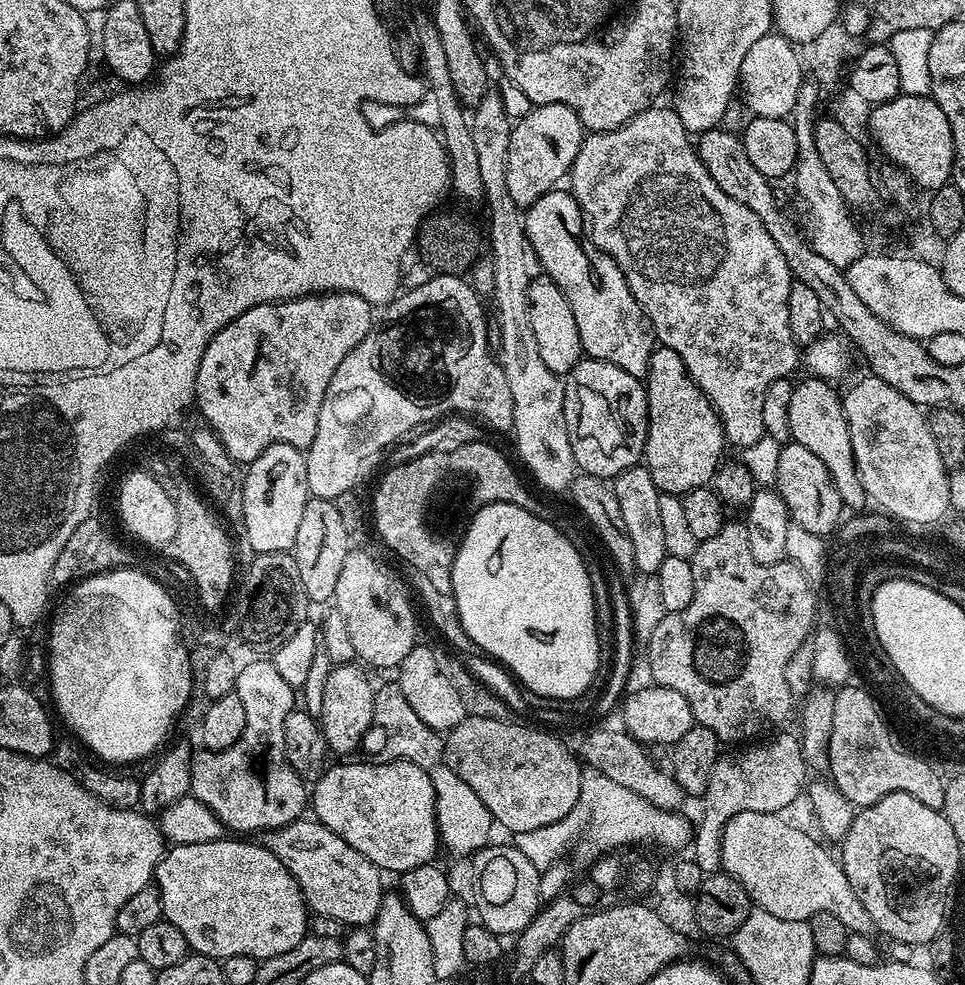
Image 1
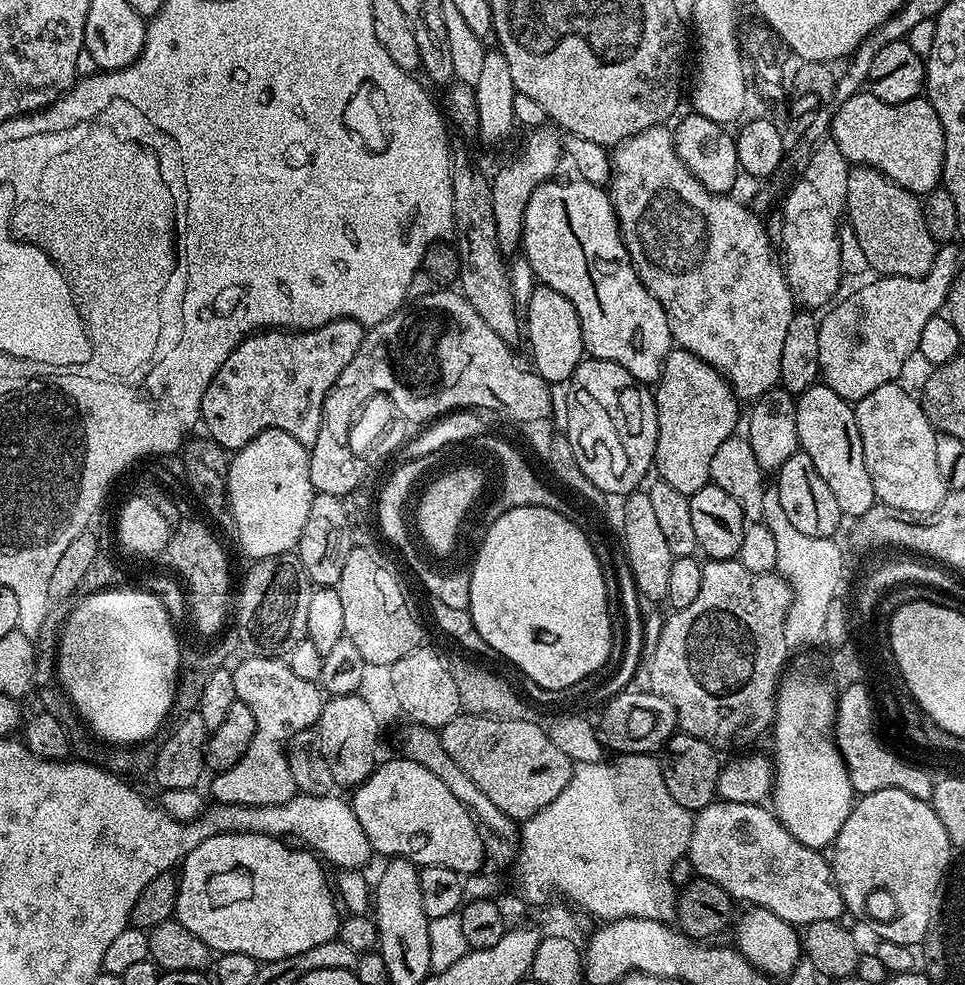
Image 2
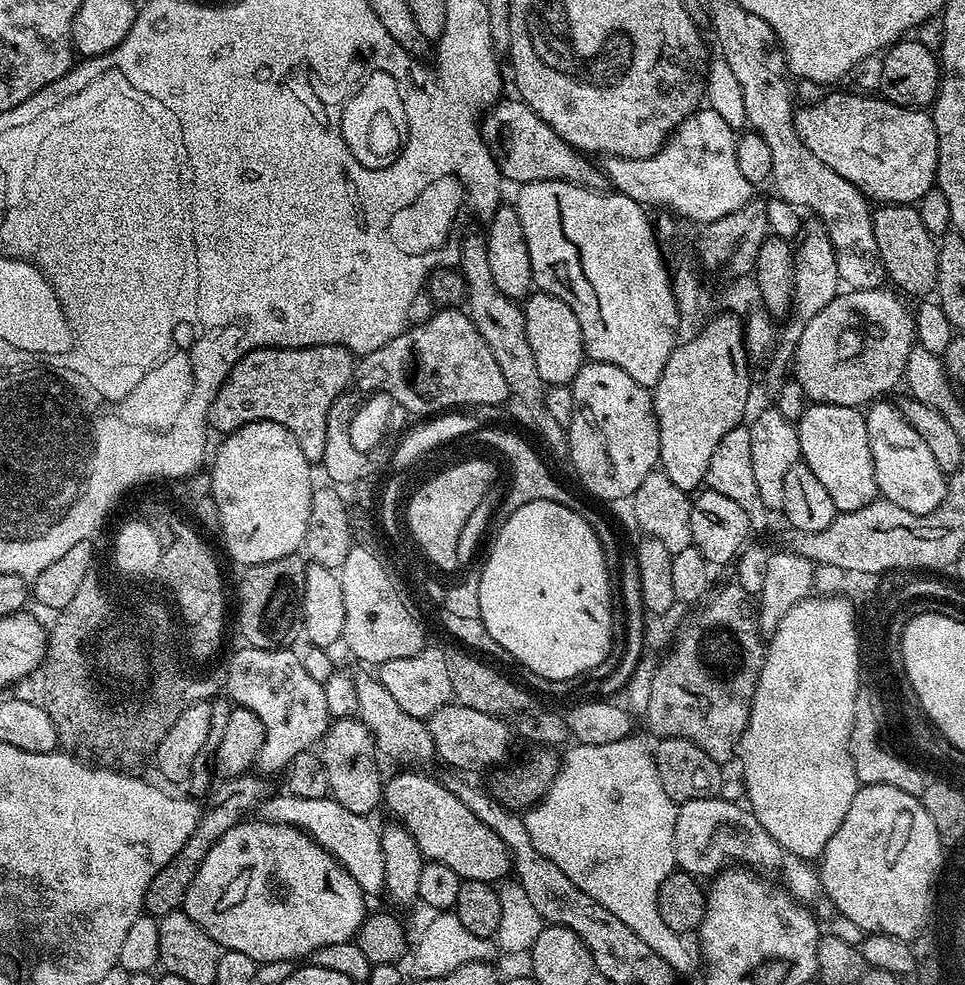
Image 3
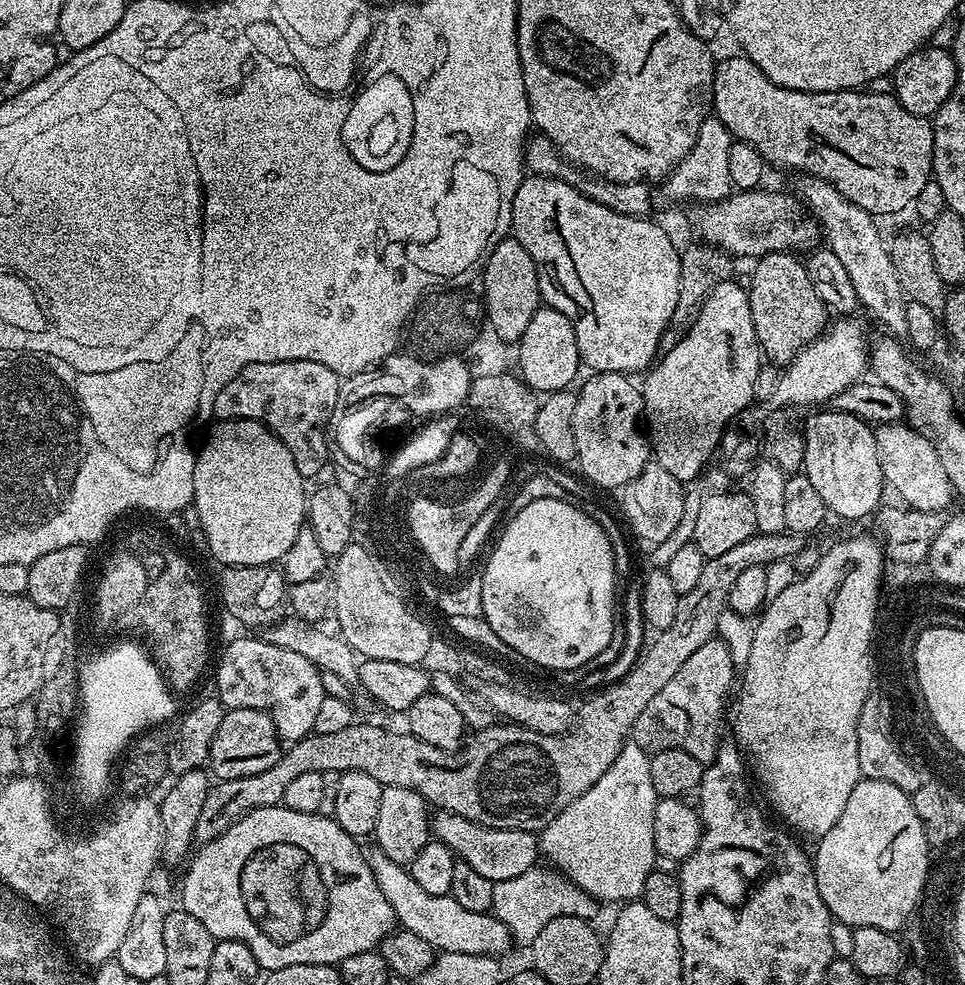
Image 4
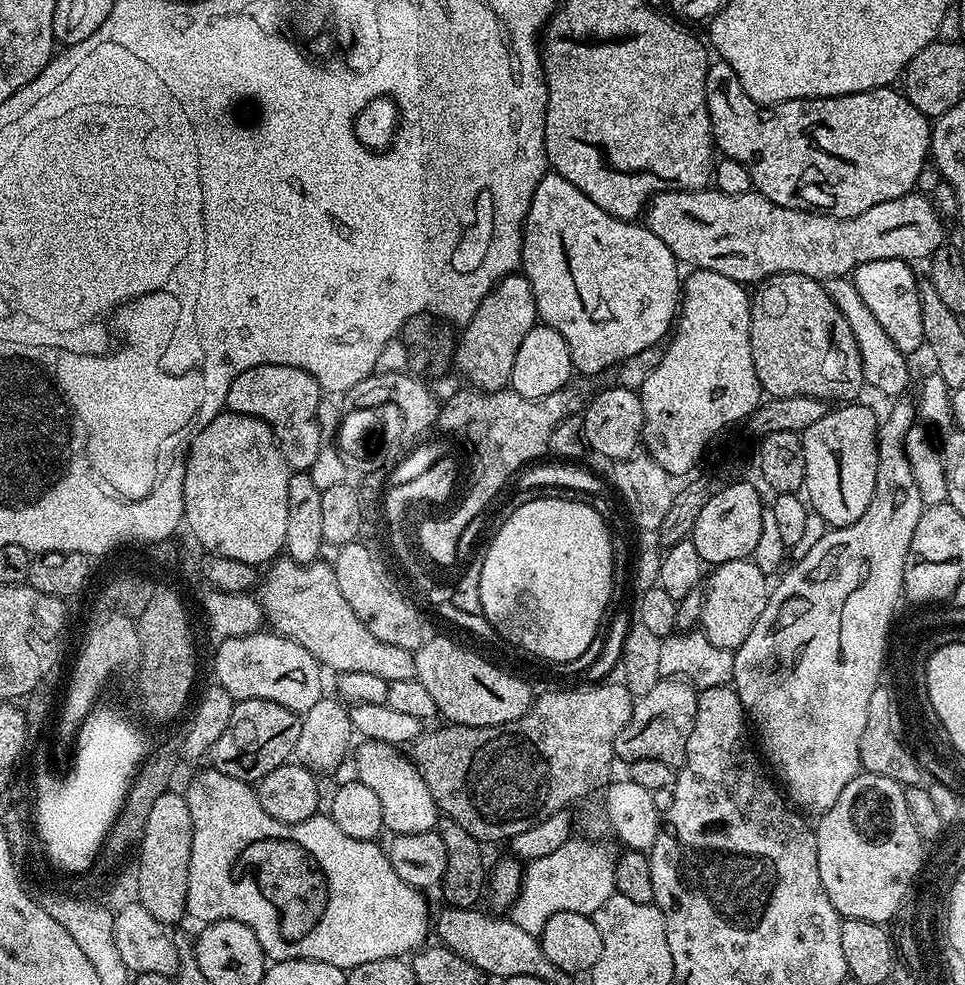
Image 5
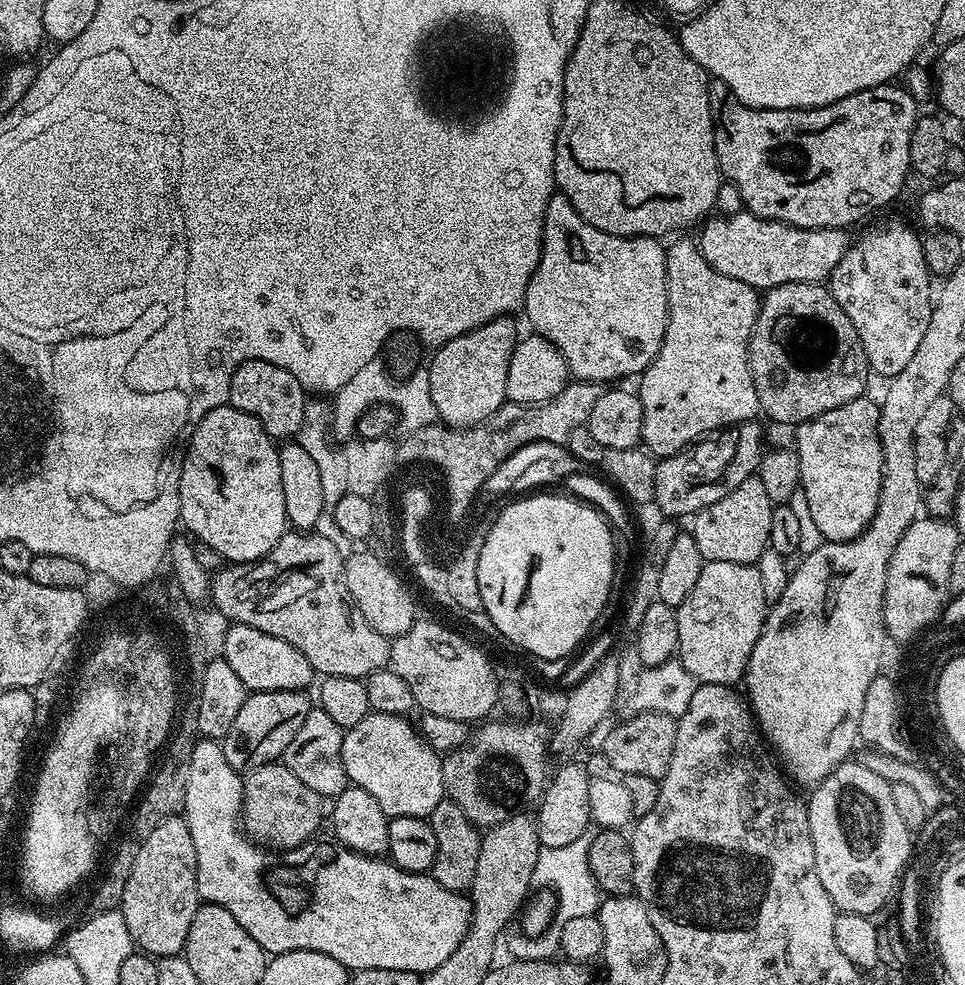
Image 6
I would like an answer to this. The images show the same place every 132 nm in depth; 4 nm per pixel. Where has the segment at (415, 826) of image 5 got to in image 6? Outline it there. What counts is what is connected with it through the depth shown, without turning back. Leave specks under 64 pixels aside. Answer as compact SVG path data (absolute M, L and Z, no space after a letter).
M369 711L358 726L347 729L342 742L342 766L346 770L349 781L355 787L366 790L378 806L382 806L385 816L423 816L431 817L432 812L446 798L444 791L444 775L442 766L444 761L441 753L437 752L424 740L417 725L411 719Z

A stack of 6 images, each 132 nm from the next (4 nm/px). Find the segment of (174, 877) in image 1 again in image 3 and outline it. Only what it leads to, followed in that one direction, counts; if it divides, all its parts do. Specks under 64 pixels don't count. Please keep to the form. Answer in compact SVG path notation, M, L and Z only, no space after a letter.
M248 818L226 830L226 834L222 834L222 838L210 850L210 854L206 854L202 866L198 866L198 874L194 874L194 882L190 882L190 890L186 894L182 910L191 920L198 922L198 926L202 926L202 930L206 930L206 934L210 934L210 938L214 938L214 942L219 944L221 949L238 950L242 954L250 954L250 958L254 958L260 964L269 964L279 960L296 962L299 961L299 956L311 957L312 953L317 952L322 946L334 946L338 942L351 941L366 917L364 900L366 901L366 893L358 886L358 882L354 882L347 870L321 844L315 844L305 832L301 832L299 828L292 828L289 824L272 824L269 820Z

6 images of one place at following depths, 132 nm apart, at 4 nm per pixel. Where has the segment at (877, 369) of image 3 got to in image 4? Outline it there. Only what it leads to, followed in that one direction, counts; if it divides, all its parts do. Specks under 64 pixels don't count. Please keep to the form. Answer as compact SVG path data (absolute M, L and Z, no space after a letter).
M856 318L833 319L818 339L811 340L791 362L783 365L777 378L780 400L790 400L794 406L822 406L861 380L870 368L870 340L864 337L859 322L852 319Z

